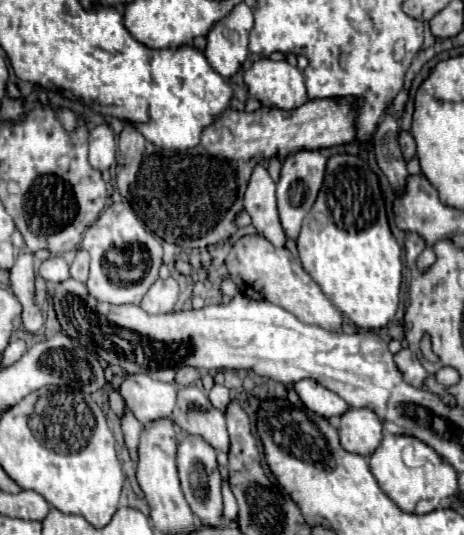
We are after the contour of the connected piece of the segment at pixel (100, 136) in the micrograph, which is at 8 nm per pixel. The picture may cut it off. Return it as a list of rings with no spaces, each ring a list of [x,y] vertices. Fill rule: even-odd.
[[[100,124],[88,134],[88,160],[90,166],[104,172],[116,162],[116,140],[110,126]]]

